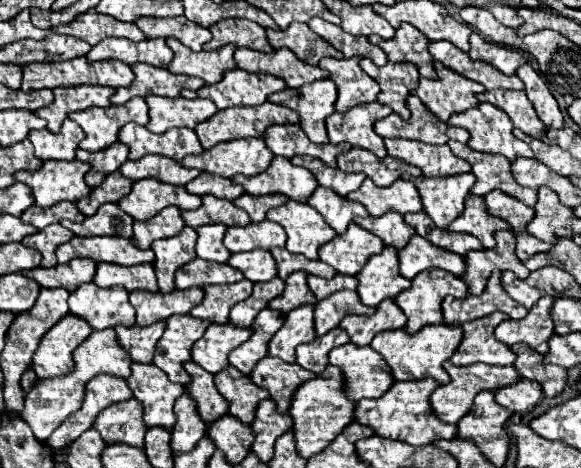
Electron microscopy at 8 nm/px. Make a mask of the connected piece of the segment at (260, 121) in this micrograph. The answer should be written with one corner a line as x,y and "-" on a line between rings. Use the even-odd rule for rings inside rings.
264,102
262,106
234,106
234,108
226,108
226,110
218,110
208,122
198,124
196,134
202,142
202,146
208,150
220,142
226,140
236,140
236,138
260,138
268,126
272,124
296,124
300,122
300,116
296,110
290,110
286,106
280,104
272,104
272,102
-
230,132
230,138
228,138

